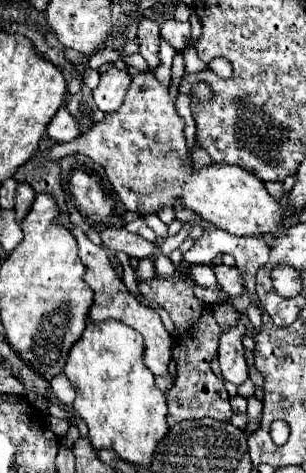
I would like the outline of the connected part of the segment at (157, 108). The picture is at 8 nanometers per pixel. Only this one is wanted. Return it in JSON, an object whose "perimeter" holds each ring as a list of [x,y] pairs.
{"perimeter":[[[151,71],[133,77],[119,111],[107,113],[101,123],[93,125],[75,141],[55,147],[55,151],[57,159],[83,153],[103,165],[125,209],[139,215],[153,215],[165,207],[175,207],[179,199],[185,209],[239,237],[271,233],[283,223],[283,207],[253,173],[227,163],[211,163],[201,169],[193,167],[185,139],[185,121],[177,113],[169,87],[159,83]]]}

